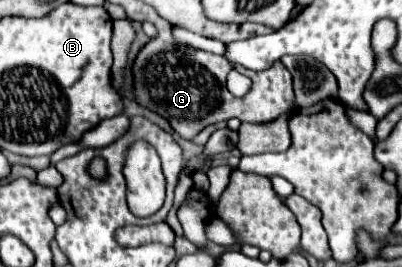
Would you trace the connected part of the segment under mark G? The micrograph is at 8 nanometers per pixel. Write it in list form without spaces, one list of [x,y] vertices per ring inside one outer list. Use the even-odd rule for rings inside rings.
[[[158,17],[158,37],[156,37],[156,45],[146,47],[138,53],[136,63],[134,63],[134,87],[136,87],[136,97],[138,103],[142,107],[148,107],[156,113],[160,113],[162,117],[166,117],[172,125],[172,129],[182,135],[184,139],[192,139],[194,135],[198,135],[202,131],[202,127],[214,125],[220,122],[227,122],[228,119],[236,118],[242,123],[266,123],[278,119],[280,115],[288,113],[294,109],[294,91],[292,91],[292,75],[288,73],[288,69],[284,65],[274,65],[266,71],[252,71],[252,89],[246,97],[238,99],[234,97],[228,89],[226,89],[226,75],[230,69],[236,69],[238,65],[232,65],[228,59],[214,55],[214,53],[206,53],[206,51],[198,51],[192,47],[186,47],[182,43],[178,43],[172,37],[172,27],[166,19]]]

